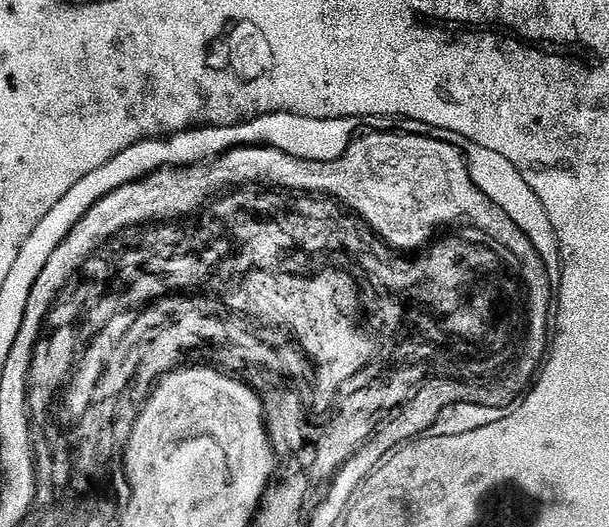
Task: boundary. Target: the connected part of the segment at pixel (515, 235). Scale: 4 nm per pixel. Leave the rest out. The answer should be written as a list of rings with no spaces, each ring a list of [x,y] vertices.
[[[398,131],[363,134],[345,155],[336,160],[306,160],[271,144],[240,146],[239,156],[235,156],[232,149],[228,153],[231,160],[235,160],[235,172],[239,172],[241,178],[264,174],[278,184],[295,184],[300,188],[327,188],[327,191],[339,192],[339,196],[351,200],[355,208],[367,212],[375,227],[384,231],[385,236],[392,236],[395,244],[423,244],[423,240],[431,236],[435,224],[455,220],[458,216],[471,216],[471,220],[479,220],[479,224],[484,224],[491,232],[498,234],[521,259],[531,258],[531,252],[535,249],[530,238],[471,181],[471,170],[462,151],[455,145],[446,144],[444,140],[435,140],[432,136],[412,136]]]

